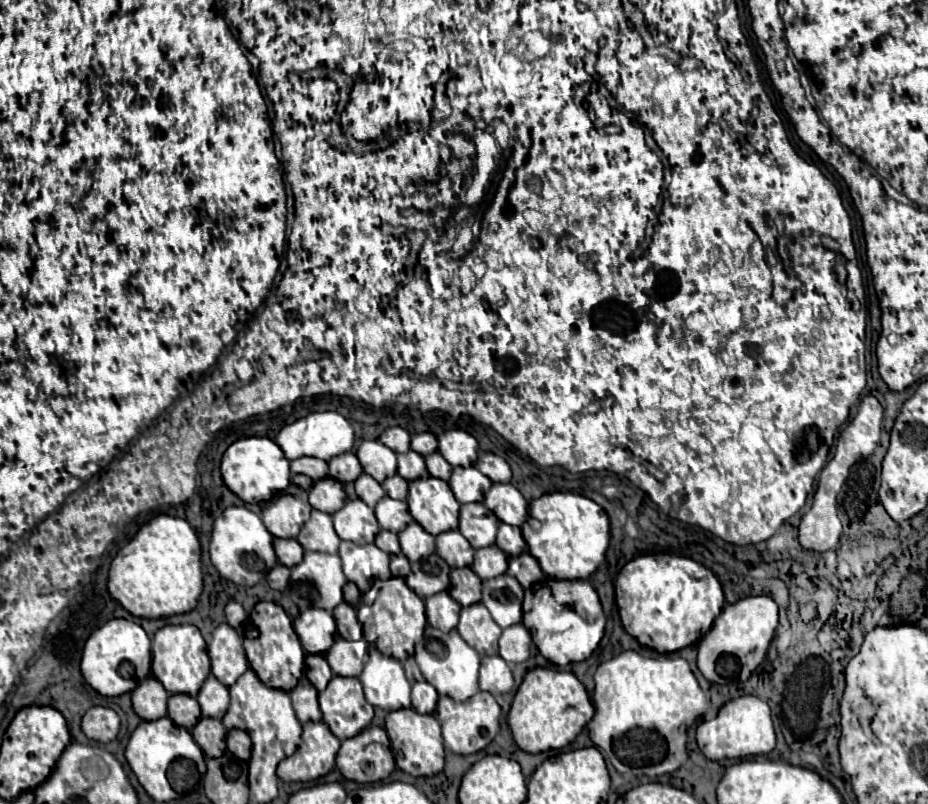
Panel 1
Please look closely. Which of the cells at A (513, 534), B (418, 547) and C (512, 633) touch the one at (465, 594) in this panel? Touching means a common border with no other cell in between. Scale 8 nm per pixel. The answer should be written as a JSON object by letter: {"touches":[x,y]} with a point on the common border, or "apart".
{"A":"apart","B":"apart","C":"apart"}

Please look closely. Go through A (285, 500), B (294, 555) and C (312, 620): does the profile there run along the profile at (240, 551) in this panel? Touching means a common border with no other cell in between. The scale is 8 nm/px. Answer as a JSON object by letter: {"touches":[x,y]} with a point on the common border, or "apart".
{"A":{"touches":[267,529]},"B":{"touches":[274,550]},"C":"apart"}

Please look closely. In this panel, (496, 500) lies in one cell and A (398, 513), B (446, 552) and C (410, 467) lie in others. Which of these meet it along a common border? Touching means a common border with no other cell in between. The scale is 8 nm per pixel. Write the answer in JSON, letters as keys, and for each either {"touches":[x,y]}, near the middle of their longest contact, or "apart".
{"A":"apart","B":"apart","C":"apart"}

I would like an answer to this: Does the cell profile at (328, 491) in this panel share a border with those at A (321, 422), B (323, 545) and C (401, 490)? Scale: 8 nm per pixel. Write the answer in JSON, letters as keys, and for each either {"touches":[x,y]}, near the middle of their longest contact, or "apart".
{"A":"apart","B":{"touches":[322,511]},"C":"apart"}

